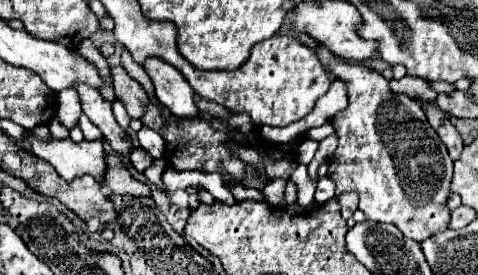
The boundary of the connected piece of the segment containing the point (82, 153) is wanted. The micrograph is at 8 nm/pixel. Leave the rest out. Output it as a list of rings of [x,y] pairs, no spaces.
[[[26,131],[22,143],[36,157],[46,159],[66,181],[72,181],[80,175],[92,175],[102,181],[106,163],[104,163],[104,145],[100,141],[74,143],[70,137],[66,139],[40,139],[32,131]]]

